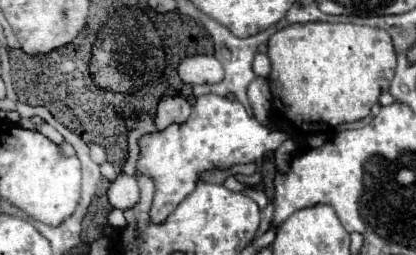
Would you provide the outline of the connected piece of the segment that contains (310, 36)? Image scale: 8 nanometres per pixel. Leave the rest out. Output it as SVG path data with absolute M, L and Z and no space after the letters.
M294 23L276 31L268 41L272 63L270 83L292 125L340 125L364 119L396 71L392 39L384 29L352 23Z

